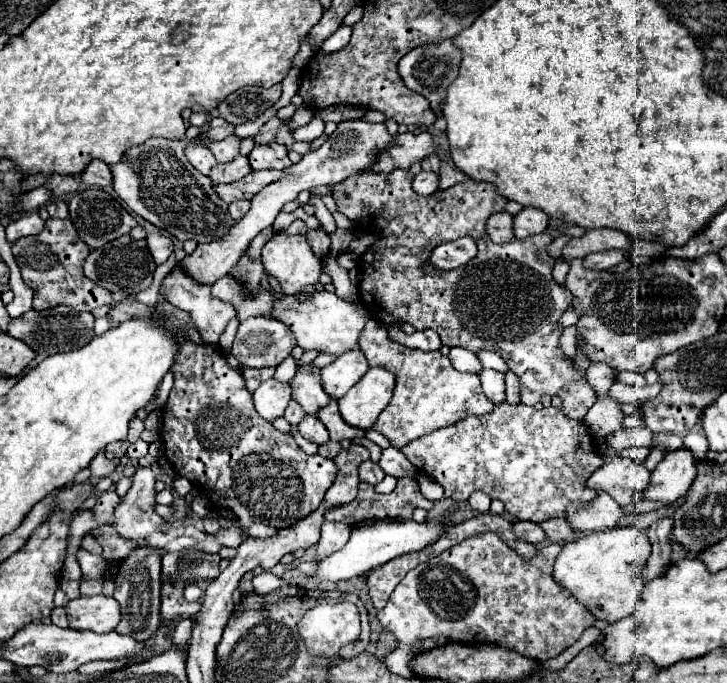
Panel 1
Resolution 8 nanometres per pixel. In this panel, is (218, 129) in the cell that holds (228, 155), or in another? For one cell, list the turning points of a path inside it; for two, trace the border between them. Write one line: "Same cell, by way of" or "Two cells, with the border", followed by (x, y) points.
Two cells, with the border (207, 141), (224, 140), (229, 136), (235, 135)

